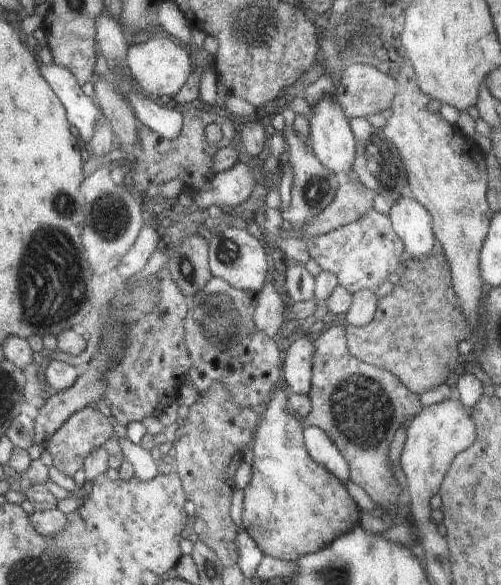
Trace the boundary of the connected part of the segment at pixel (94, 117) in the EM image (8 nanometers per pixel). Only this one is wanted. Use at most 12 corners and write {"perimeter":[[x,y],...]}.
{"perimeter":[[42,65],[42,76],[62,102],[69,124],[87,148],[104,116],[72,73]]}

